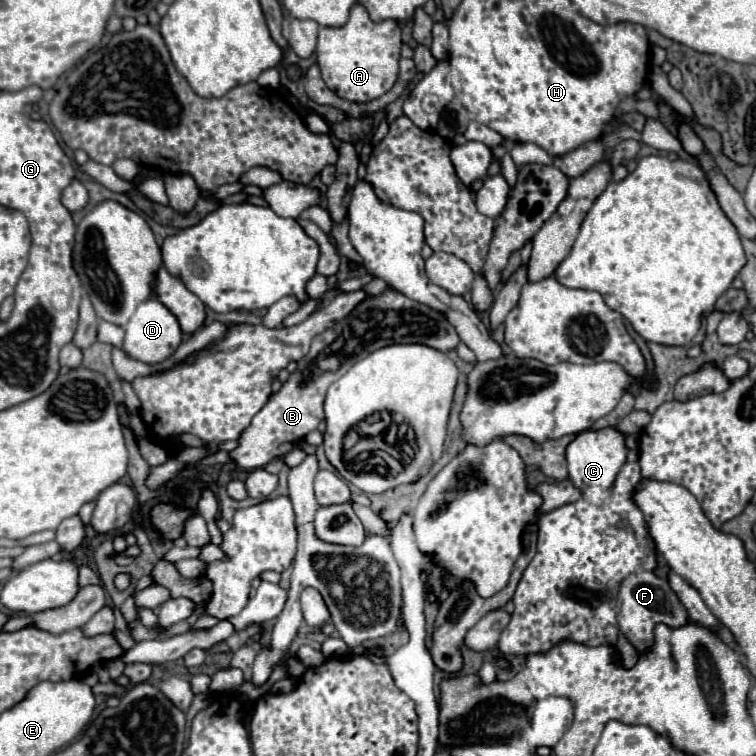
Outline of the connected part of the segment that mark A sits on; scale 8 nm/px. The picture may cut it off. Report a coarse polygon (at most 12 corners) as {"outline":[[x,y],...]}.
{"outline":[[362,4],[315,50],[326,86],[370,102],[398,78],[400,28]]}

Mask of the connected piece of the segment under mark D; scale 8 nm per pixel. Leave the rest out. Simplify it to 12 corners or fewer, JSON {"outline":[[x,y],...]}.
{"outline":[[142,302],[126,324],[124,352],[162,362],[182,342],[176,316]]}

